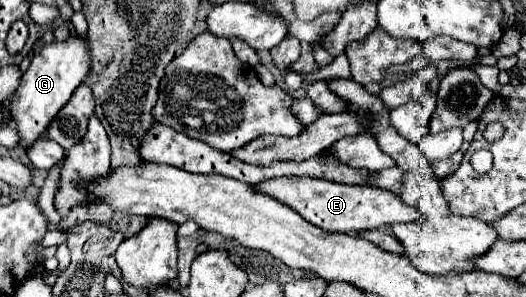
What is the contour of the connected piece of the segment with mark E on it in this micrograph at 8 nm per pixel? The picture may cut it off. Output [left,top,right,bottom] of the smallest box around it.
[255,176,419,234]

